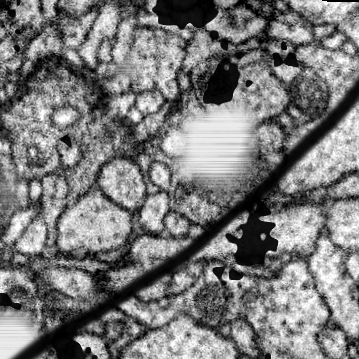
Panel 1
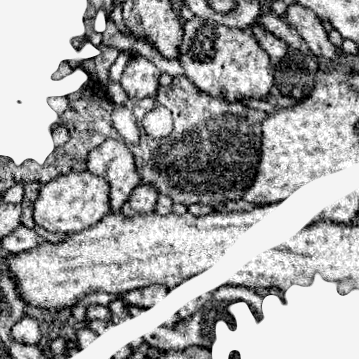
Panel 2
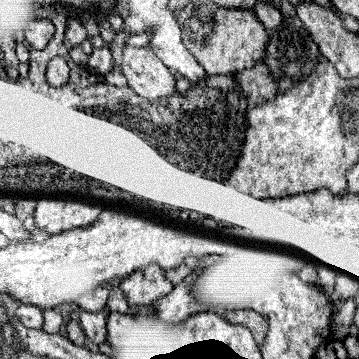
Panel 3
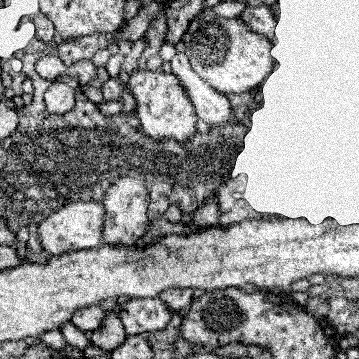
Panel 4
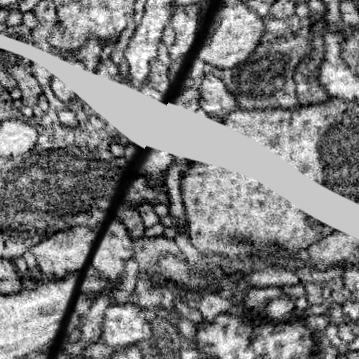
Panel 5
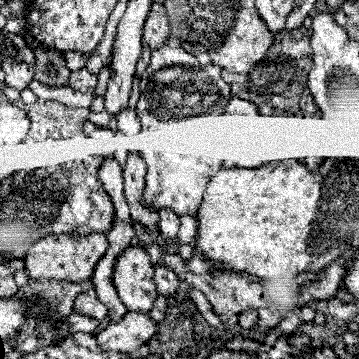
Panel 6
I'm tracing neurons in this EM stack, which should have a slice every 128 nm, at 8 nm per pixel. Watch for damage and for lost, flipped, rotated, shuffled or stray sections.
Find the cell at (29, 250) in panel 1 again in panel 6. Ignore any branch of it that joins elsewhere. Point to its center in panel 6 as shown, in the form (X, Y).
(0, 283)

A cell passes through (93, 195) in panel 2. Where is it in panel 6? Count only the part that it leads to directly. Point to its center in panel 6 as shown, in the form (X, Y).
(61, 258)

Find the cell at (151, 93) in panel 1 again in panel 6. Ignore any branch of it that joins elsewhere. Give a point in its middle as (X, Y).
(182, 103)

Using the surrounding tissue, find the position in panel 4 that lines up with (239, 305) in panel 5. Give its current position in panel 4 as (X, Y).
(258, 291)

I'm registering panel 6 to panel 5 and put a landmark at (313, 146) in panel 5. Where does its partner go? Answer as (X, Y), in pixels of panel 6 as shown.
(319, 181)

